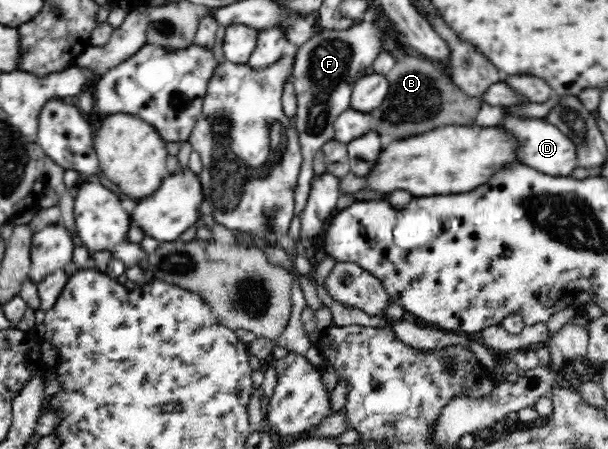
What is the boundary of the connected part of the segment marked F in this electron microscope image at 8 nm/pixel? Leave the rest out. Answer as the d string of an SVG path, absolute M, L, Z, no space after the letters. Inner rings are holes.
M371 17L347 29L325 29L297 48L293 58L291 79L297 95L295 128L298 132L302 162L294 190L295 214L301 215L306 208L311 178L315 175L312 165L315 153L326 142L334 139L335 119L344 110L351 108L350 98L354 84L365 74L369 74L367 68L381 53L379 30L381 23L377 23Z

